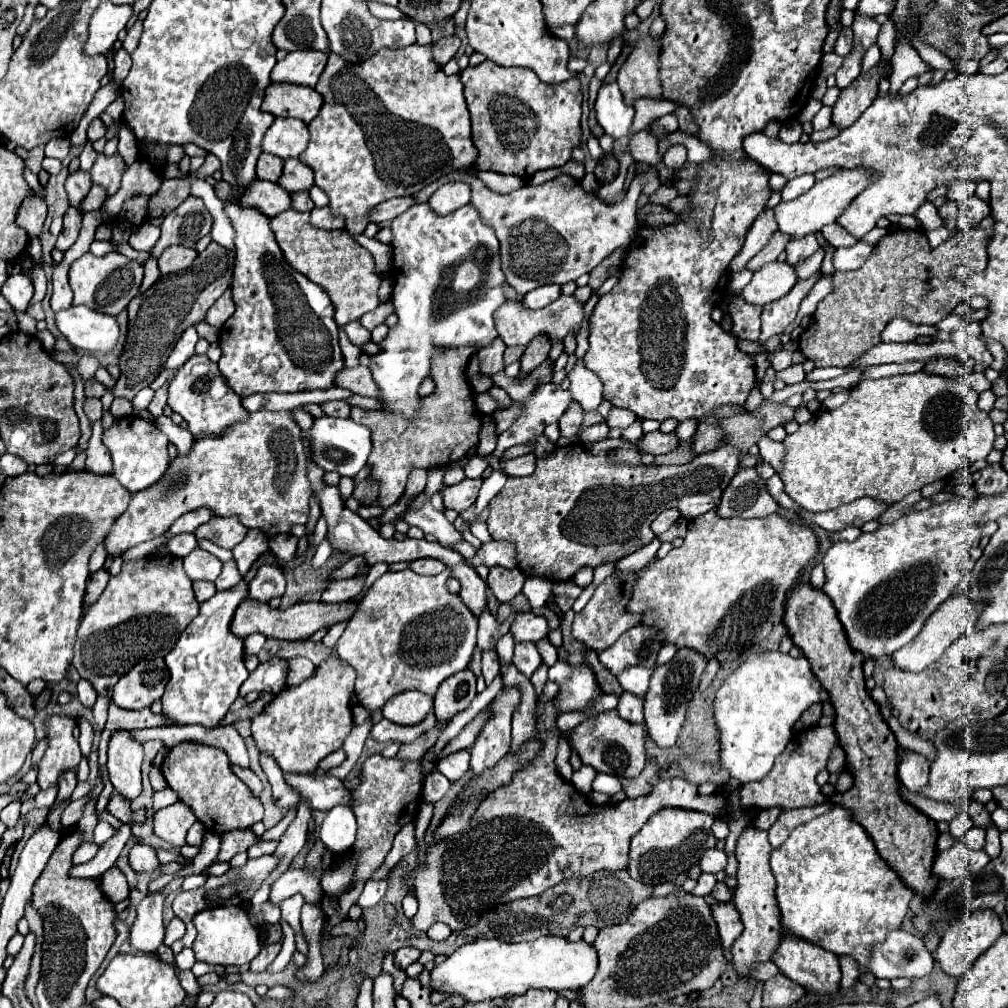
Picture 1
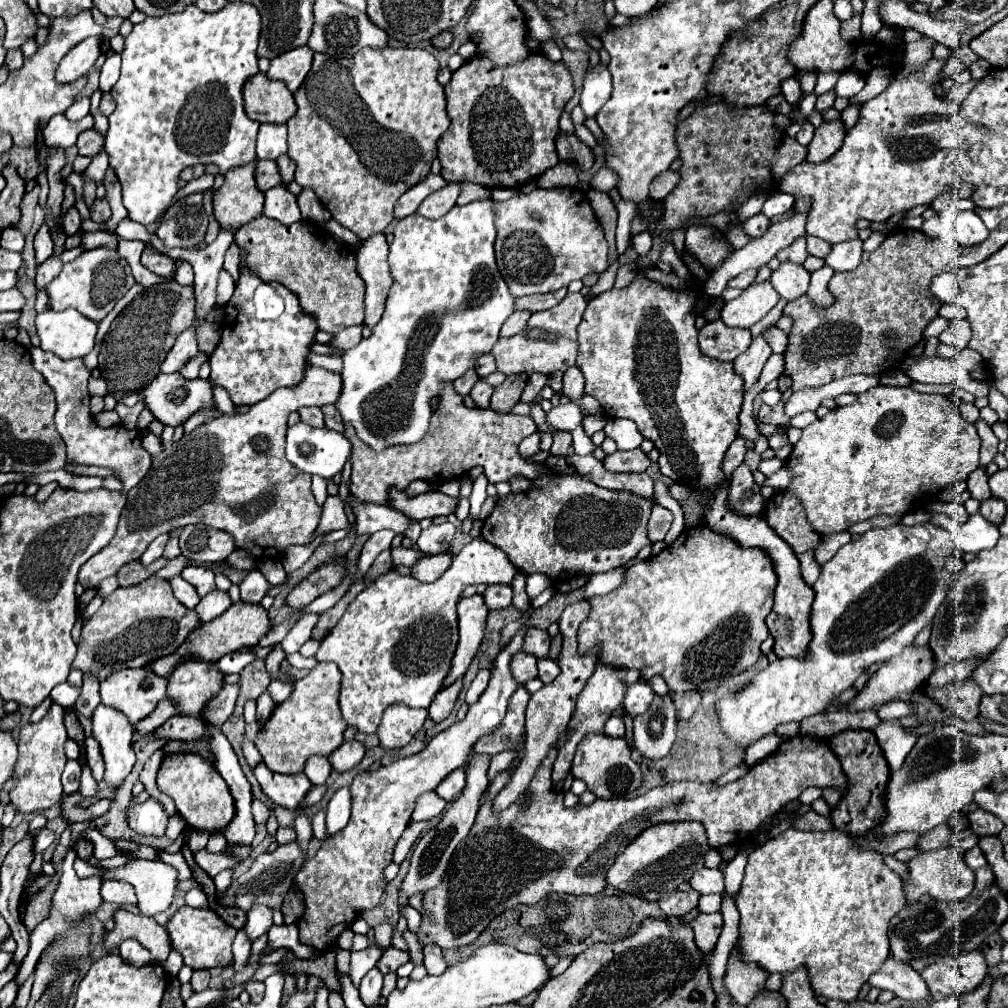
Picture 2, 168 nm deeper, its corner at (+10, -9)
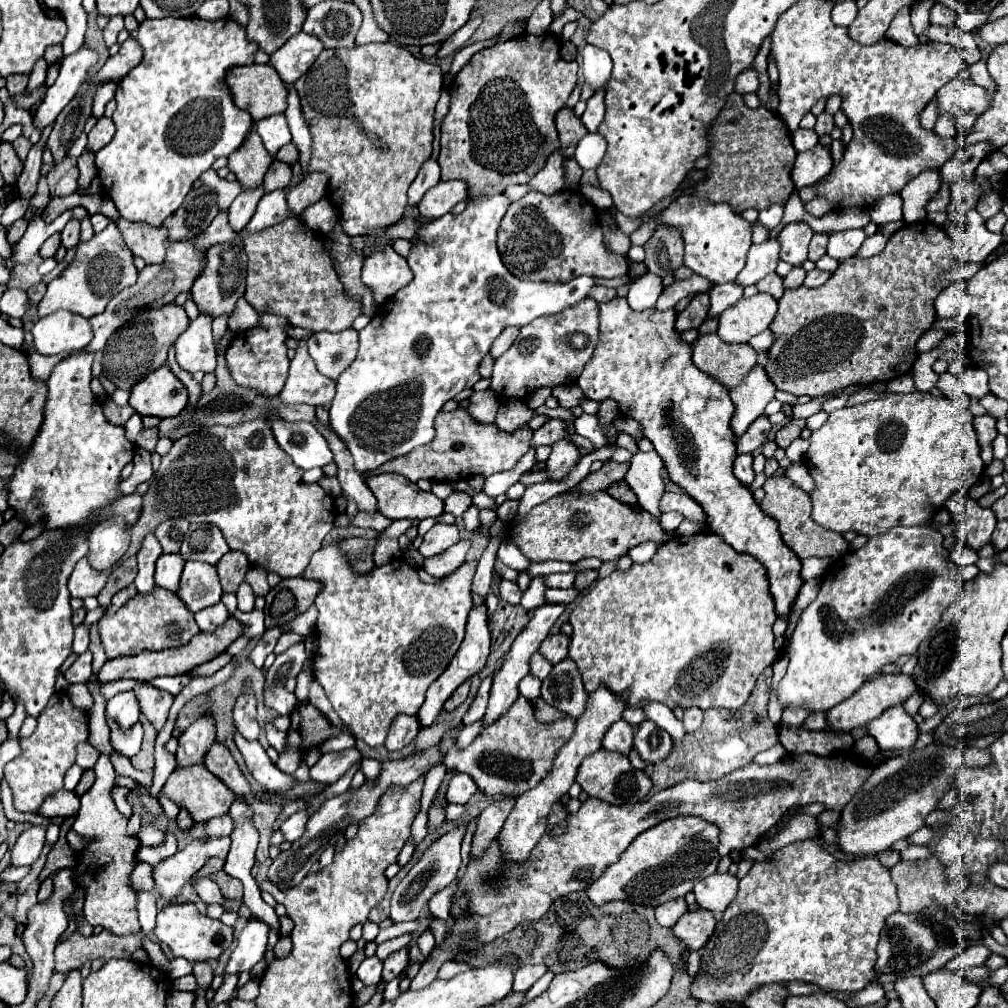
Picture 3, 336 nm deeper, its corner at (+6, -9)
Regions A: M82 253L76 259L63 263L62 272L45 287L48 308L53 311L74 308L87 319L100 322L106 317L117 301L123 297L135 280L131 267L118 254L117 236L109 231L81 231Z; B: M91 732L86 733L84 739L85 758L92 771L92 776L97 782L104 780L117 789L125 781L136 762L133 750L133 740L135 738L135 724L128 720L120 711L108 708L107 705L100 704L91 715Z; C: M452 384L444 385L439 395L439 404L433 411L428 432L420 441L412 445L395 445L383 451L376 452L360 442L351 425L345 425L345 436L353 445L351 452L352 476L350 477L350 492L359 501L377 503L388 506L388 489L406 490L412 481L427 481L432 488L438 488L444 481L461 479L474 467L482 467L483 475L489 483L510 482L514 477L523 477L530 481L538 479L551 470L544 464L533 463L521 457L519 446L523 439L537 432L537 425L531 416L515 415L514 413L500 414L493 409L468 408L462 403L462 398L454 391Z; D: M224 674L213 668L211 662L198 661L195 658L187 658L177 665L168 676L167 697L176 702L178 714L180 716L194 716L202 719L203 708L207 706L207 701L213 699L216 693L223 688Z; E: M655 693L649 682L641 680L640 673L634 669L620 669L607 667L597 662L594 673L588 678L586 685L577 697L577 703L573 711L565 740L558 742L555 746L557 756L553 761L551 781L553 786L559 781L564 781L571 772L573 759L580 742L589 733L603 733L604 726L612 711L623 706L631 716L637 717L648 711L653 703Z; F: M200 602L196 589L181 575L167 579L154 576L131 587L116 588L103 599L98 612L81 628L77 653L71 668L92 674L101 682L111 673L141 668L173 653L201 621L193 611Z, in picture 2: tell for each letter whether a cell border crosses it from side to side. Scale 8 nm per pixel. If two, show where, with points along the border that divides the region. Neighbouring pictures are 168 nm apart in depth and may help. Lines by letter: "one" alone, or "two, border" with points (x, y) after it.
A: two, border (83, 250), (103, 245), (116, 250)
B: two, border (92, 731), (103, 759), (103, 779)
C: one
D: one
E: two, border (640, 680), (634, 682), (625, 691), (622, 701), (623, 705)
F: two, border (168, 580), (173, 595), (181, 603), (192, 609)

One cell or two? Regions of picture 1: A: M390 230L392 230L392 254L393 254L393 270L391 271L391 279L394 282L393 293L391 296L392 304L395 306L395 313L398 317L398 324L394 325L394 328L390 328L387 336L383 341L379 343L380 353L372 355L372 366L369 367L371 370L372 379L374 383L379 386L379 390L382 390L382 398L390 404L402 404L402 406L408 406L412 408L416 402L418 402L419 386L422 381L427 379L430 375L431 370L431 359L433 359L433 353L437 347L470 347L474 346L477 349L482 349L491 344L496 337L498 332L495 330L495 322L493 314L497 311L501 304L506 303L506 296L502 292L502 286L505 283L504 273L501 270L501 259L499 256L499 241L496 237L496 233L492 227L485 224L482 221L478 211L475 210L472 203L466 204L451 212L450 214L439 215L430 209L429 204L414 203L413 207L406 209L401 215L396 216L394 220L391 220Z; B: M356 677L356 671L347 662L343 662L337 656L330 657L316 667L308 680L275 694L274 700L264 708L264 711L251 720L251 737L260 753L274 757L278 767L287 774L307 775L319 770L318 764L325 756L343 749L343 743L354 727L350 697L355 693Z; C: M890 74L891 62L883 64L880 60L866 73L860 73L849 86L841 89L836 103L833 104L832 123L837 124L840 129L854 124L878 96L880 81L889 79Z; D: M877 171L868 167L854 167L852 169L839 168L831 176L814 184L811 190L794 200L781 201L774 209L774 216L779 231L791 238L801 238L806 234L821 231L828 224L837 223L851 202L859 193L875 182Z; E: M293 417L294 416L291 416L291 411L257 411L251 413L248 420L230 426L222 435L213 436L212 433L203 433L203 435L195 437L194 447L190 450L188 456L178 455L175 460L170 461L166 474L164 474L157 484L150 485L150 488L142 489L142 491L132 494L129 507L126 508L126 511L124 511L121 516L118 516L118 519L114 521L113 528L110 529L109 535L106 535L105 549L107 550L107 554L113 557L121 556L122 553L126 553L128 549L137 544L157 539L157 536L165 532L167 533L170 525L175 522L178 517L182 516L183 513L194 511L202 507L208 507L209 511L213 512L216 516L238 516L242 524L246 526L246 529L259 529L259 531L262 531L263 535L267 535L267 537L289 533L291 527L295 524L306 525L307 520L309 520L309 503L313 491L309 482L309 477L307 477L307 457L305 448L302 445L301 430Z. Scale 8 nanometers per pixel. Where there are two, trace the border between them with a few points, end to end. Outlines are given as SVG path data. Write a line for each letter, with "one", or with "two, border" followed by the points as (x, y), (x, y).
A: one
B: one
C: one
D: one
E: one

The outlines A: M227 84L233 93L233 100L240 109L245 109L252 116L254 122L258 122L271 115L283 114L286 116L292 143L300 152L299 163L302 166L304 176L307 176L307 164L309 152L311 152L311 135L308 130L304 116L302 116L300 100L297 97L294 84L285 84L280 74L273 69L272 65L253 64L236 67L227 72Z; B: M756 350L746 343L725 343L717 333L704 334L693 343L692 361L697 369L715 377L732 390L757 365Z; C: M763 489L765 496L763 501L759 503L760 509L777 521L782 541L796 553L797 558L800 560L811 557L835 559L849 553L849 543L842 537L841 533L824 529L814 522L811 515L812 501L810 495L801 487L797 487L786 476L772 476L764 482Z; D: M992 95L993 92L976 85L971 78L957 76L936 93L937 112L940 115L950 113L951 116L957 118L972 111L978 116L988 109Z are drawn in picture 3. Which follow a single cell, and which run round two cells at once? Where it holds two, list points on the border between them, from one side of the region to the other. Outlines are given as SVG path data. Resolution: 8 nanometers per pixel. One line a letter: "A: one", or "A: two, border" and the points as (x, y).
A: two, border (286, 84), (288, 96), (287, 106), (283, 114)
B: one
C: one
D: one

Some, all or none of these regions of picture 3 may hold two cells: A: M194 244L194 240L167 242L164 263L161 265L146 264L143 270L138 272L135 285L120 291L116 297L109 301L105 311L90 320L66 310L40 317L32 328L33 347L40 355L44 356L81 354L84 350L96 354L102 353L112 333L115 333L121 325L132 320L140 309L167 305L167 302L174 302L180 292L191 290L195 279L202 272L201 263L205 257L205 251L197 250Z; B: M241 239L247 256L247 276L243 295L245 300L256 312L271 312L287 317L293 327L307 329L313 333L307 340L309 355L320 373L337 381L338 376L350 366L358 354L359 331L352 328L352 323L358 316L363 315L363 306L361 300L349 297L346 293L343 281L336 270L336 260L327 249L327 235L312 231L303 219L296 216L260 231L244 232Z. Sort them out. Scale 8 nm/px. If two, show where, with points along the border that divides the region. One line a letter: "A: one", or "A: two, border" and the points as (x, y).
A: two, border (89, 320), (93, 337), (85, 349)
B: two, border (351, 328), (348, 327), (337, 332), (319, 330), (313, 333)

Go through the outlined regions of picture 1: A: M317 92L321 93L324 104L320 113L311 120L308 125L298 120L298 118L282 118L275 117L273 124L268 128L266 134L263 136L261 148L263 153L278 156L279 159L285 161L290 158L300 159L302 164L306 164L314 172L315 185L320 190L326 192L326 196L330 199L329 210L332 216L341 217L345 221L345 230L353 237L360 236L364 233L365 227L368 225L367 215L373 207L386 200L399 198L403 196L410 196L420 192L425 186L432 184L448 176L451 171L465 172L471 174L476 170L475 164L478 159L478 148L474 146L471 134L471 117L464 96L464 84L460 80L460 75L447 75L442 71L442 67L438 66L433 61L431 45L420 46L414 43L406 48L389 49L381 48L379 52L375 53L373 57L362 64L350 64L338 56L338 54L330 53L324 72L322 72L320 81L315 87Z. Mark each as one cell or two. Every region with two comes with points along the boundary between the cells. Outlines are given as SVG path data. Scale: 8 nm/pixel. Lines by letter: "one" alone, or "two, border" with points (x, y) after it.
A: two, border (307, 125), (309, 141), (305, 149), (298, 156), (299, 158)

